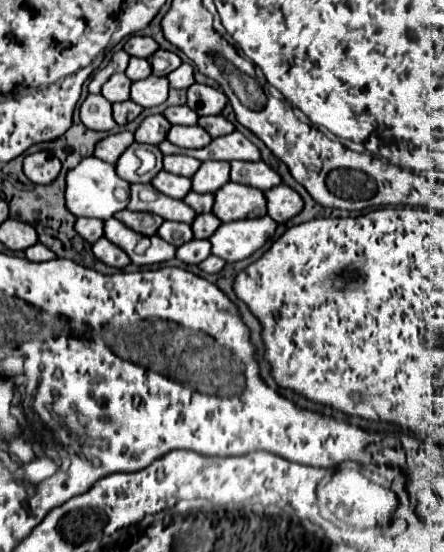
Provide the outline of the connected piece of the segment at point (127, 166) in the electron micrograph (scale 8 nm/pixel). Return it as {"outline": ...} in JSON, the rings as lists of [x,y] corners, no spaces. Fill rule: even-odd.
{"outline":[[[127,148],[127,150],[121,154],[121,158],[117,160],[115,170],[117,170],[117,174],[119,174],[123,180],[127,180],[127,182],[149,182],[149,180],[161,170],[161,164],[157,164],[151,172],[139,176],[139,174],[137,174],[137,168],[139,168],[139,166],[141,166],[141,160],[135,156],[135,148]]]}

